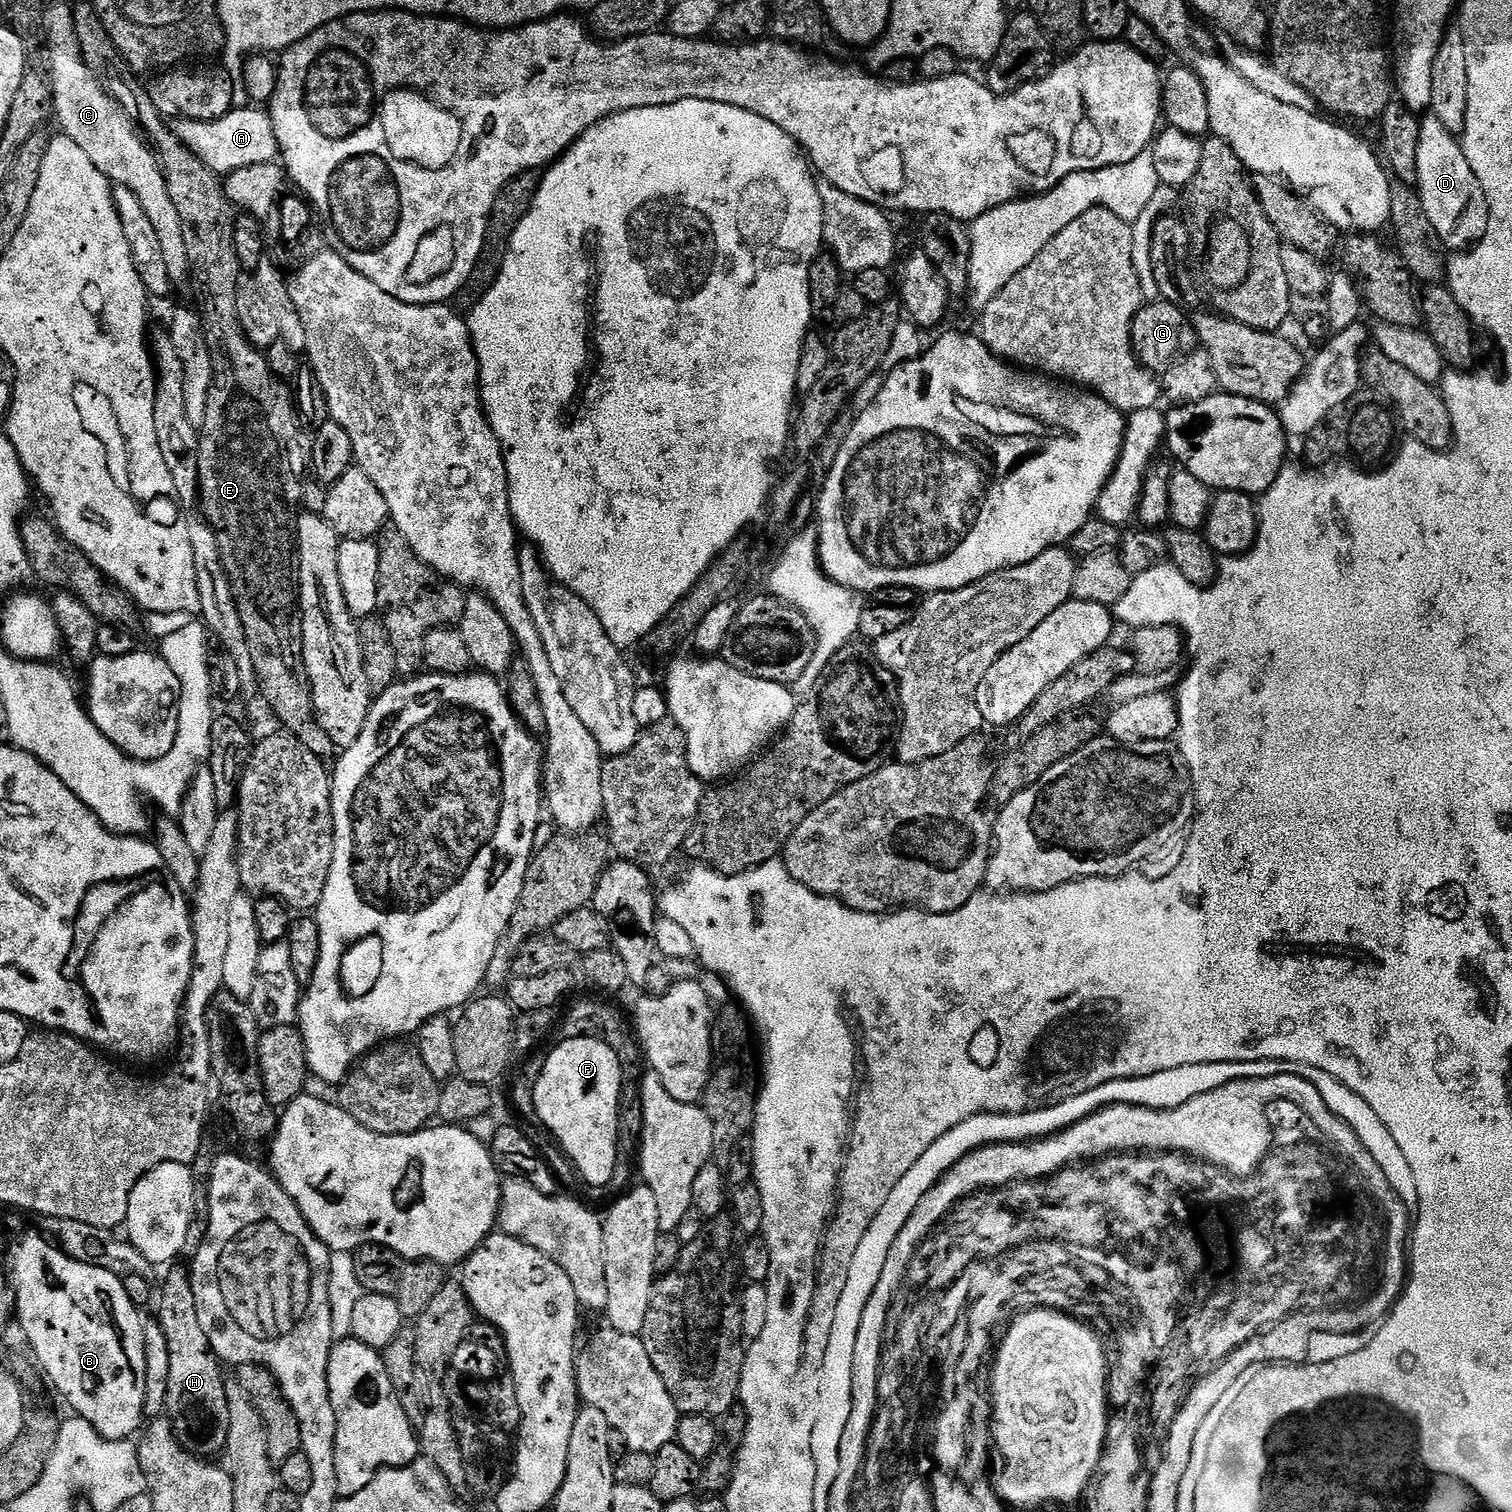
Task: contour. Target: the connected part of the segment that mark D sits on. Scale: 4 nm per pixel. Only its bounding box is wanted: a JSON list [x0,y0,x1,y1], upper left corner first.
[1417,114,1488,250]

